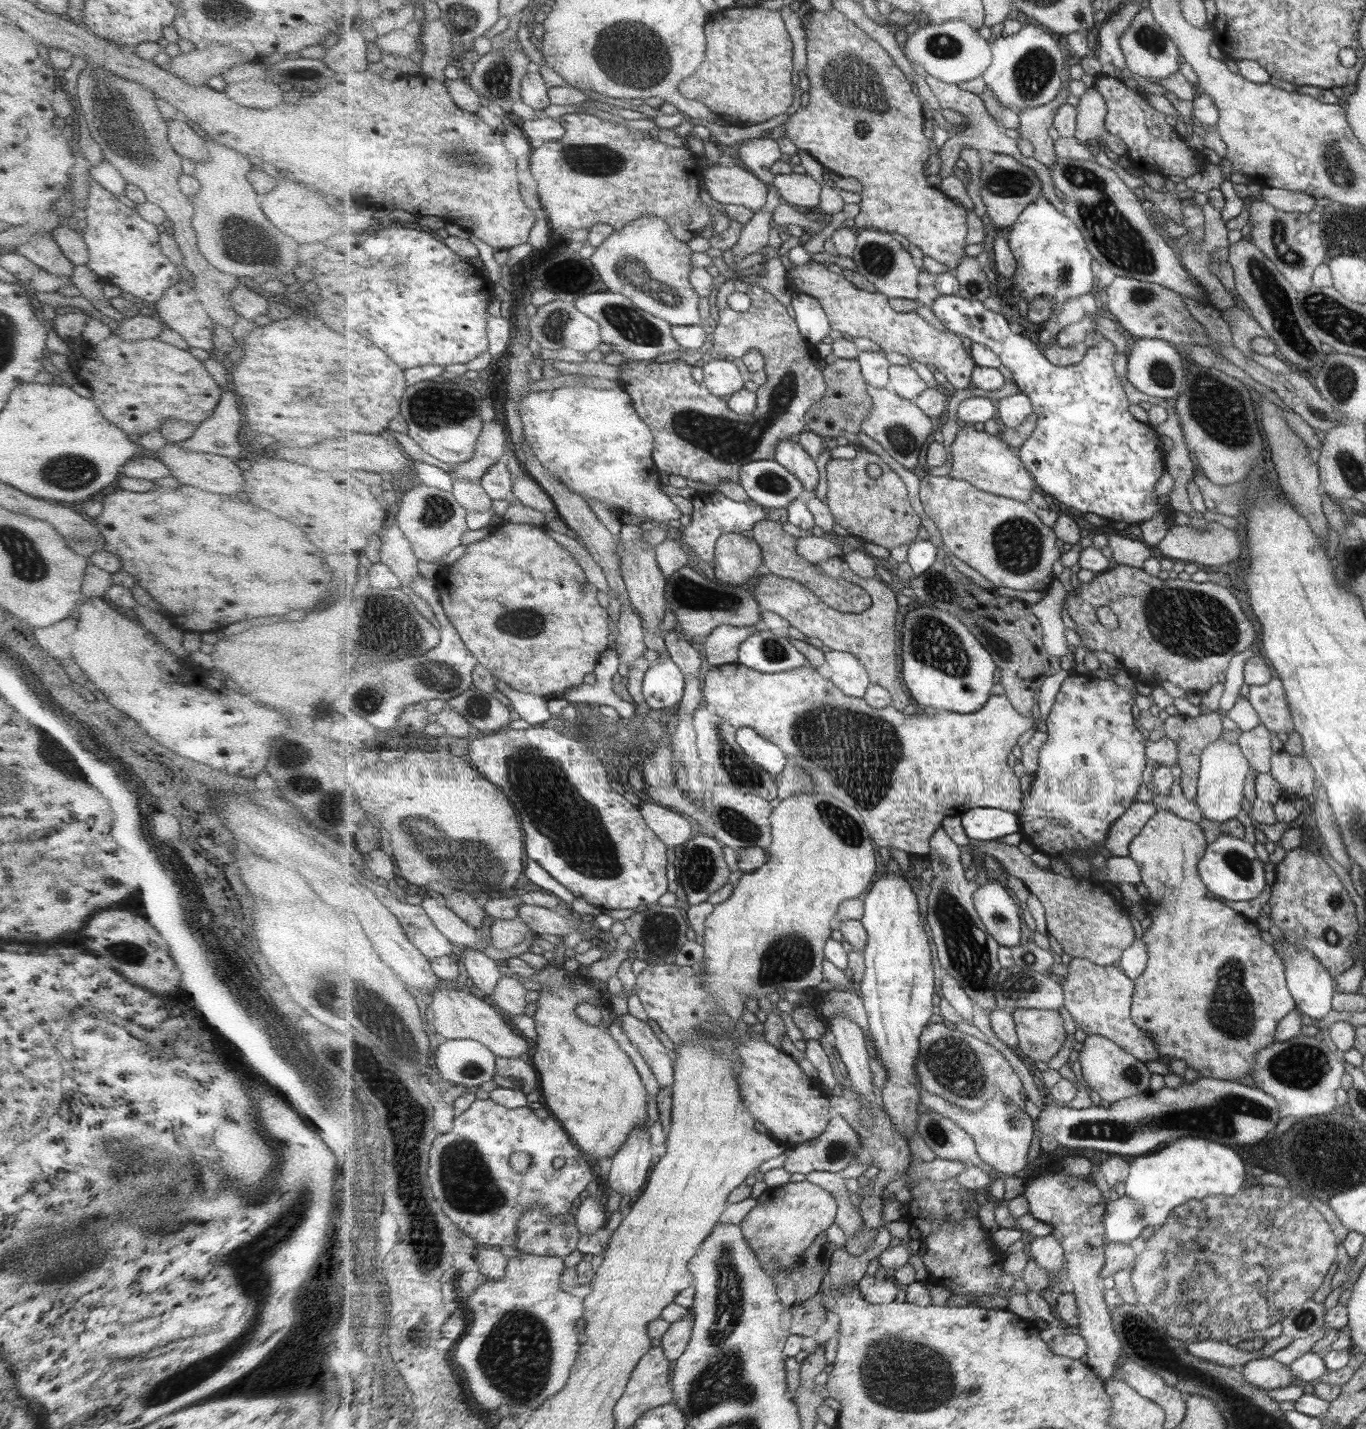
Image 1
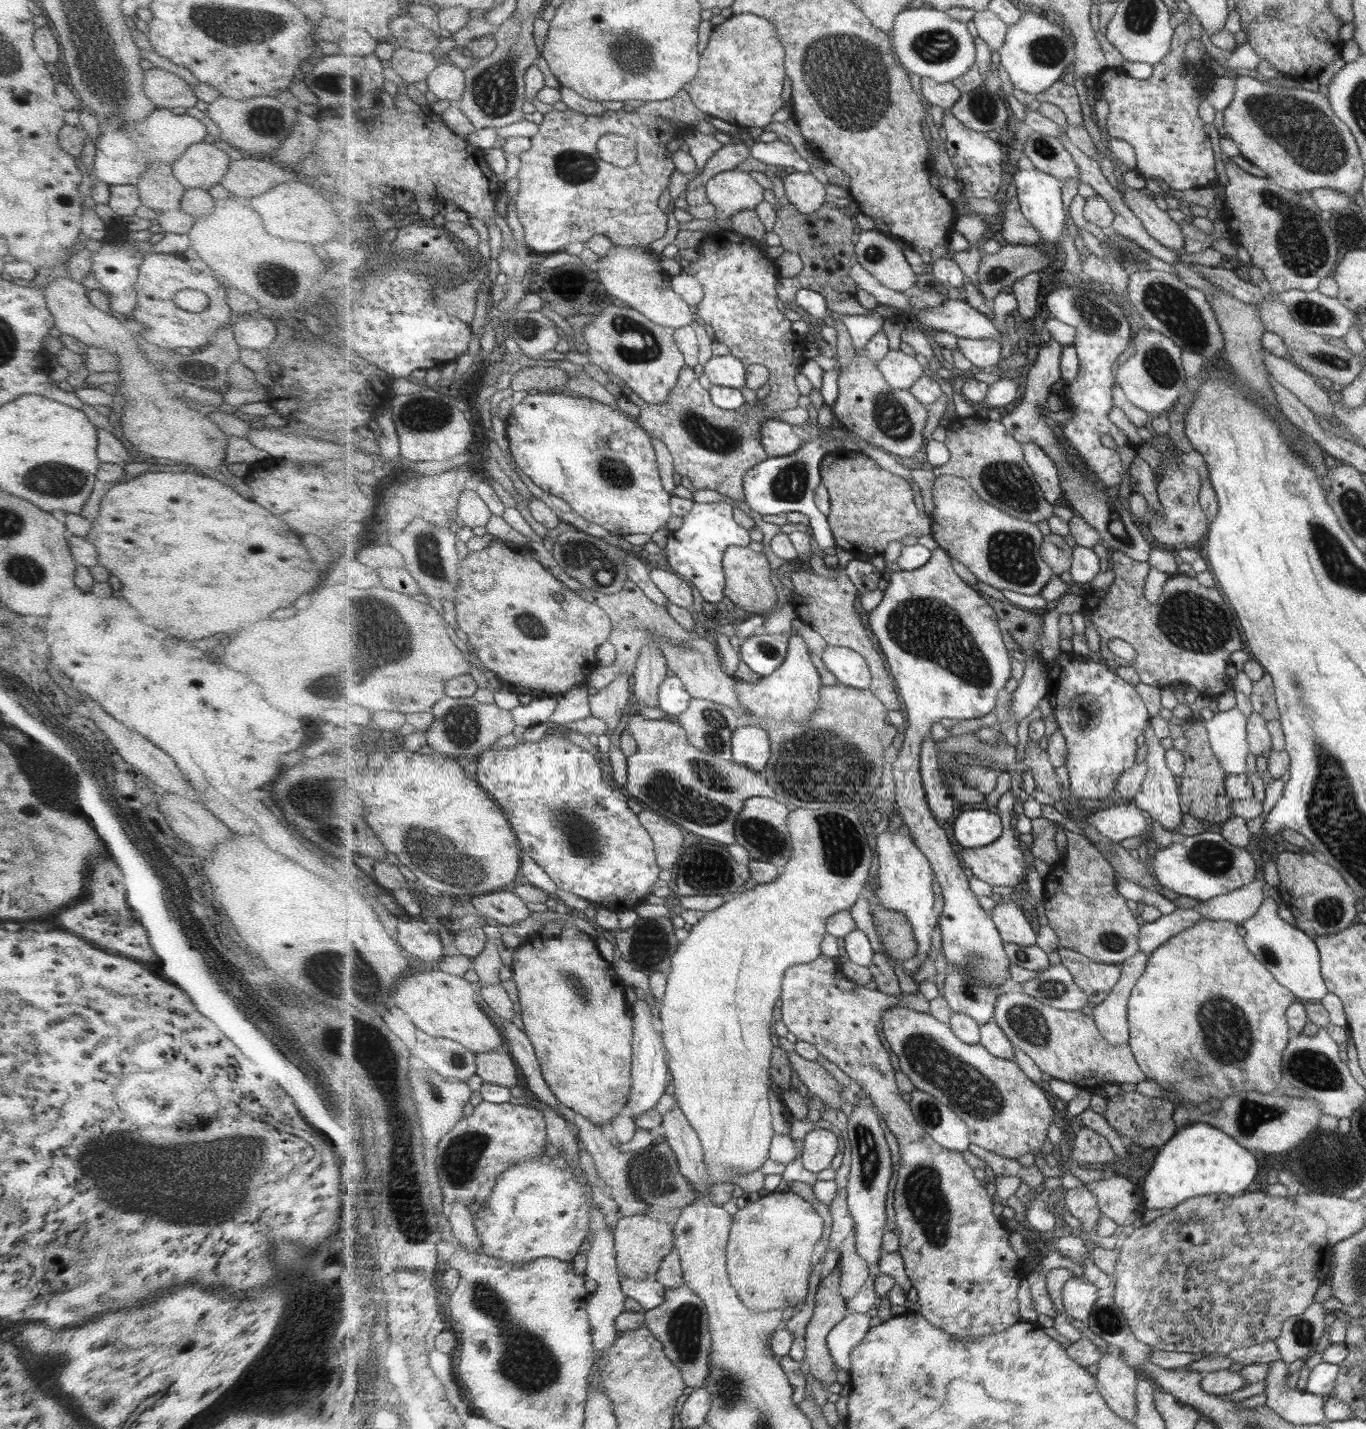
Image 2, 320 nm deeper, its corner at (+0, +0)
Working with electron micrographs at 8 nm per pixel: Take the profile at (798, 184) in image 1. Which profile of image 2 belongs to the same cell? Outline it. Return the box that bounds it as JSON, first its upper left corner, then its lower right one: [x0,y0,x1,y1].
[783,172,828,216]

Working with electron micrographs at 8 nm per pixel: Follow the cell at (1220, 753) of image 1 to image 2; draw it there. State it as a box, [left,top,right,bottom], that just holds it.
[1203,706,1248,774]

